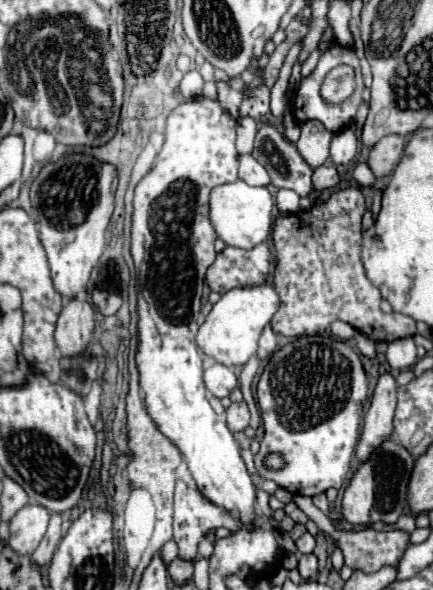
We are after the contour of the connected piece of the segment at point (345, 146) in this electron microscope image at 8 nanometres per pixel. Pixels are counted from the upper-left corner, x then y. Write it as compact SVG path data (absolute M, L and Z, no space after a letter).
M346 128L342 132L336 132L332 136L332 144L330 144L330 158L334 164L348 164L354 154L356 154L356 134L354 130Z

